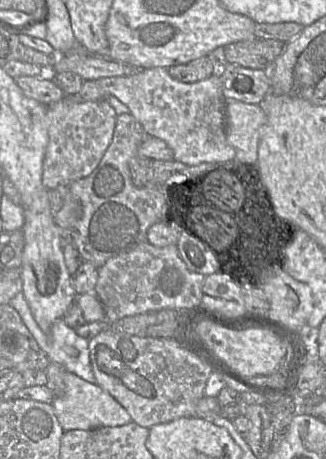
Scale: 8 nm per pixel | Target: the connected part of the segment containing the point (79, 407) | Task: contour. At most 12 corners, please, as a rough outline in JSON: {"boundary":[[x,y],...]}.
{"boundary":[[68,371],[51,403],[63,431],[132,421],[107,391]]}

